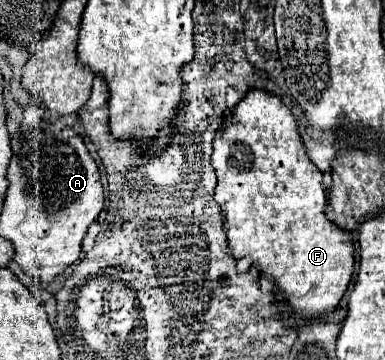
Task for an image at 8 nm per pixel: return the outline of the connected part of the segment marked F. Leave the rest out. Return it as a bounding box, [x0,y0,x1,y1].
[212,90,354,316]

